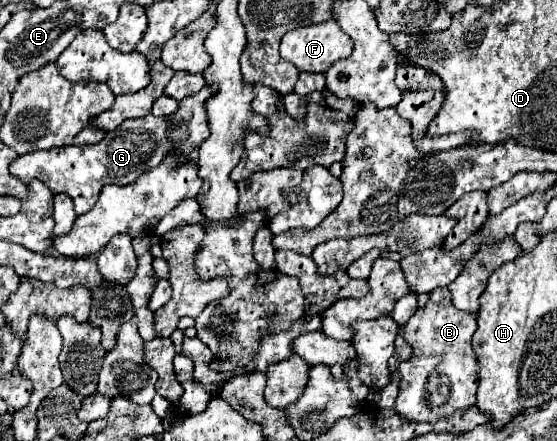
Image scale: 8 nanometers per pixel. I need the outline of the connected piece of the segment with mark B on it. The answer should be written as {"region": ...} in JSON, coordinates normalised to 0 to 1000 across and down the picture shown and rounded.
{"region":[[[783,655],[772,669],[772,683],[761,701],[750,701],[729,732],[725,732],[725,769],[740,782],[740,810],[715,828],[718,841],[718,887],[711,900],[711,937],[732,955],[747,959],[783,959],[790,946],[808,946],[822,927],[840,927],[855,909],[858,855],[855,855],[855,805],[847,796],[844,769],[855,751],[855,710],[822,705],[808,683],[804,655]]]}

